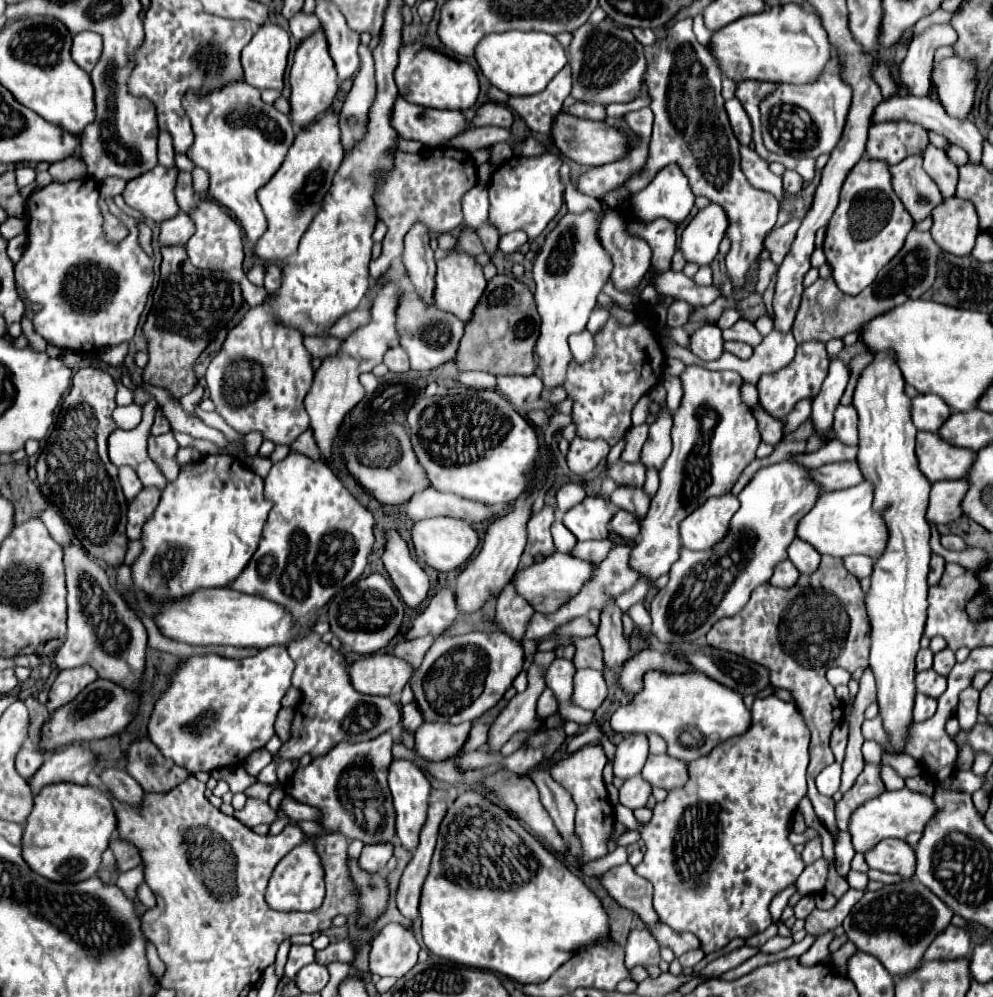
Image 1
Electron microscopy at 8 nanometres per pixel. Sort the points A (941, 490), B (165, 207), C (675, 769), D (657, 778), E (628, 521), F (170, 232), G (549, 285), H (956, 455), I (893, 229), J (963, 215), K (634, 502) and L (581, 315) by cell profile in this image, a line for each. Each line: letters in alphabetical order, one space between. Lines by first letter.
A
B
C D
E
F
G L
H
I
J
K

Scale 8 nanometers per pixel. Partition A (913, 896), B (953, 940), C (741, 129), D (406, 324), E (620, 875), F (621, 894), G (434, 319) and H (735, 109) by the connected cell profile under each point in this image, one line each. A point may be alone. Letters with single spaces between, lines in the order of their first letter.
A
B
C H
D G
E F

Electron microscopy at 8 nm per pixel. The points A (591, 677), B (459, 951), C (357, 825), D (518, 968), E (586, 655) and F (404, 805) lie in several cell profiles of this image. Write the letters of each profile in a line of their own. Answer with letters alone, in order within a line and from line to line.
A
B D
C
E
F

